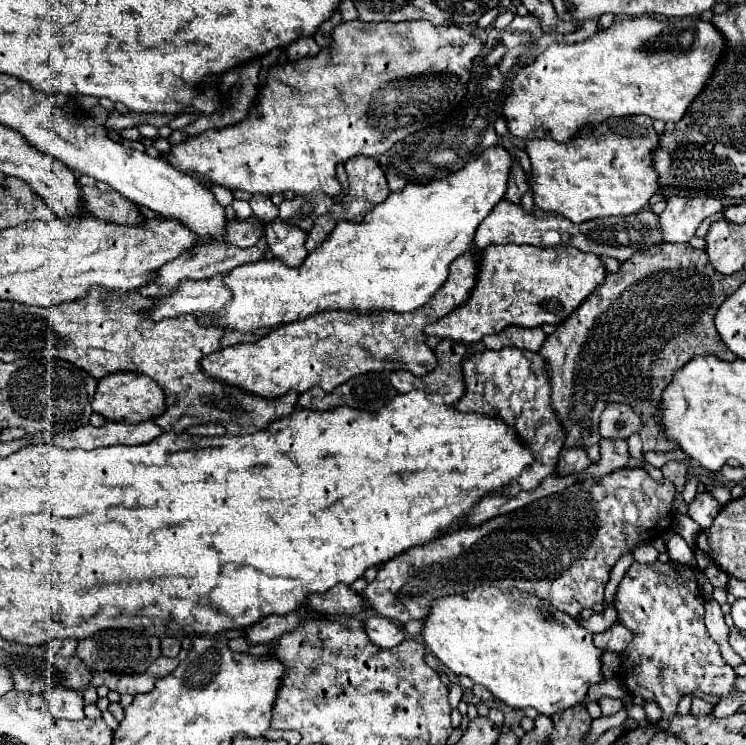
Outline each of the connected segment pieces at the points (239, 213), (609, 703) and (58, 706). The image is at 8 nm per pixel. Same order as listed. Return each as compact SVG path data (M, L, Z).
M235 199L232 202L232 207L236 212L236 220L238 221L246 220L252 215L252 210L248 201Z
M611 697L599 699L599 705L601 705L603 715L613 715L613 713L617 713L617 711L623 709L623 701L621 699L611 699Z
M55 687L43 693L43 699L49 707L49 713L57 719L69 719L69 721L79 721L83 719L83 697L81 691L65 689L65 687Z

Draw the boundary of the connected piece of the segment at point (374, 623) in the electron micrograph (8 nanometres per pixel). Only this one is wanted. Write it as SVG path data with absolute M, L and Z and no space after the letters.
M371 617L365 621L365 631L369 635L369 639L375 645L381 645L383 649L393 649L397 647L397 643L401 643L401 639L405 639L403 629L389 621L387 617Z

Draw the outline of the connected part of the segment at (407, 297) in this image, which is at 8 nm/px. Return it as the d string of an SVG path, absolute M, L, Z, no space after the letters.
M495 145L483 151L479 159L469 161L461 171L447 175L445 179L431 181L427 185L407 185L403 191L391 193L383 203L375 205L361 223L339 221L331 235L307 255L299 267L287 267L279 259L261 259L257 263L235 267L231 273L223 273L205 281L185 279L177 291L165 297L151 297L155 303L153 311L145 311L151 321L163 317L175 317L181 313L195 315L201 325L217 325L227 331L255 333L257 329L275 329L293 321L307 319L323 311L415 311L425 305L431 295L445 283L449 263L463 255L473 245L477 225L491 213L495 203L507 191L507 177L511 167L511 155L503 147Z

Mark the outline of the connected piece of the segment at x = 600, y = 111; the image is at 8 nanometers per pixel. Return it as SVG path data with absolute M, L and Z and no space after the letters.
M639 17L615 21L607 29L599 29L581 45L551 45L543 51L531 65L523 67L511 85L511 95L505 101L503 115L507 117L507 127L513 135L523 139L543 137L549 129L553 139L567 141L579 127L591 123L601 123L611 115L647 115L661 121L681 121L687 107L705 89L705 81L717 69L717 61L725 57L725 37L709 21L695 17Z

